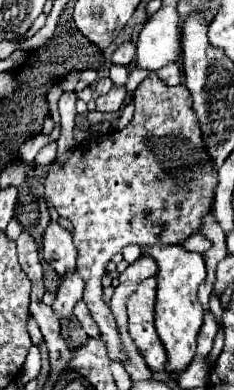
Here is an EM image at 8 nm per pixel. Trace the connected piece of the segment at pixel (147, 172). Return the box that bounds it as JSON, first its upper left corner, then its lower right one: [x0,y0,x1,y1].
[46,72,216,364]

